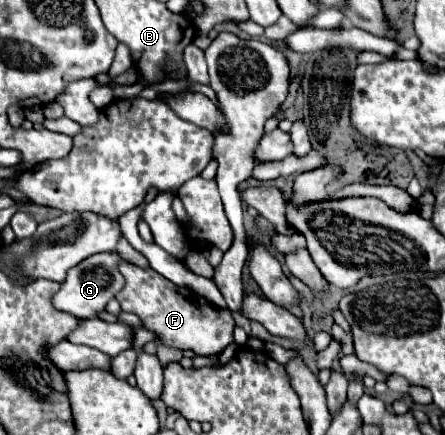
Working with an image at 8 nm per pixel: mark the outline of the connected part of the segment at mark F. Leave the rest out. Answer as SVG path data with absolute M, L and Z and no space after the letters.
M126 262L122 264L122 274L126 278L126 286L122 292L118 292L116 300L124 312L138 314L144 326L158 334L160 342L180 350L190 348L200 356L222 352L228 344L232 344L232 314L224 314L222 308L198 296L190 288L178 288L152 268L138 268L136 264Z

